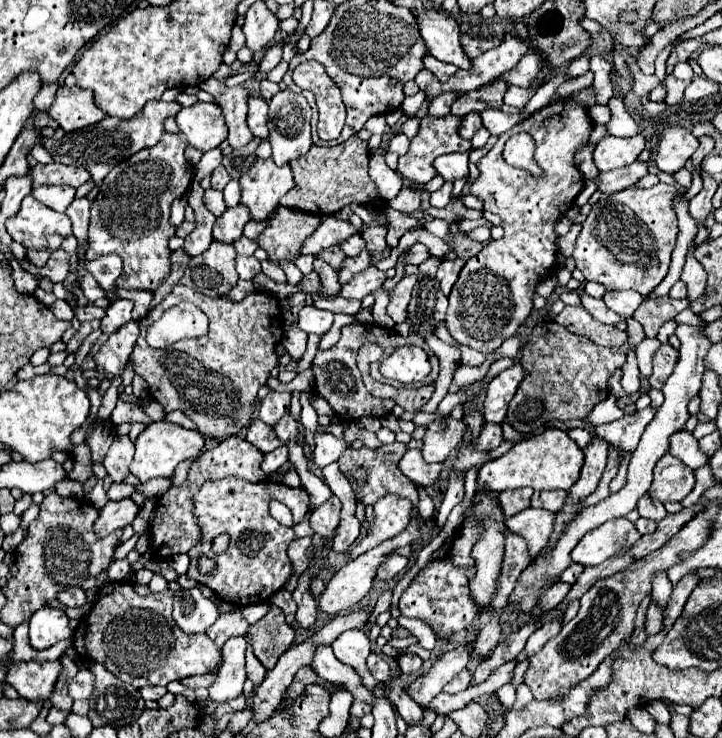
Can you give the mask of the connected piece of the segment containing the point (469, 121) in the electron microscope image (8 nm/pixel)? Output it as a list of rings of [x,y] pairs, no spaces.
[[[471,111],[469,115],[463,117],[463,123],[461,123],[461,127],[459,127],[459,135],[461,135],[463,139],[471,139],[471,137],[475,135],[475,131],[479,131],[481,127],[483,127],[483,123],[481,123],[479,111]]]

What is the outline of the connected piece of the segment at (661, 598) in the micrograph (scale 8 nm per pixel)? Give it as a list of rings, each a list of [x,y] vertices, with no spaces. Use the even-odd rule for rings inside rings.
[[[657,575],[653,579],[653,591],[651,591],[651,599],[657,601],[657,605],[661,607],[663,615],[667,613],[667,603],[669,603],[669,597],[671,597],[671,583],[667,579],[667,575]]]

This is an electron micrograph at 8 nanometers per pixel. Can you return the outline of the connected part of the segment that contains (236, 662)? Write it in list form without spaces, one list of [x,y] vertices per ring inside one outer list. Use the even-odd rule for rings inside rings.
[[[243,635],[231,637],[223,645],[223,665],[217,671],[217,679],[209,687],[209,699],[225,703],[243,691],[245,683],[245,649],[247,639]]]

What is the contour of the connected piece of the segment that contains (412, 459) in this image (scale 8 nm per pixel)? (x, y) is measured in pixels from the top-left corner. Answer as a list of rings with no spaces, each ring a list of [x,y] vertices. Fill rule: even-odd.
[[[409,449],[409,451],[403,455],[403,459],[399,461],[399,471],[401,471],[405,477],[409,477],[411,481],[415,481],[417,485],[423,485],[423,487],[435,483],[441,467],[443,467],[441,463],[433,463],[433,465],[425,463],[419,449]]]

